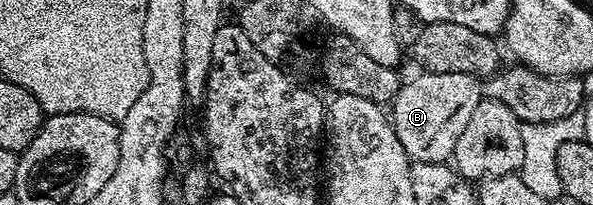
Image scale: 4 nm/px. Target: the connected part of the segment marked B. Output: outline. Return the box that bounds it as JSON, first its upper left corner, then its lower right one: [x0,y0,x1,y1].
[392,71,483,165]

